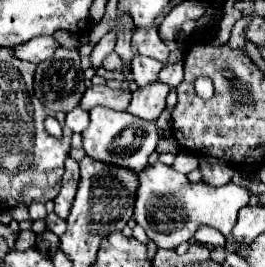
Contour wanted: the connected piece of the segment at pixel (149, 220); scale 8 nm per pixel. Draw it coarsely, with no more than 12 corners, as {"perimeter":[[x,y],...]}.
{"perimeter":[[156,162],[140,174],[134,218],[158,248],[200,224],[228,238],[246,188],[190,184]]}

